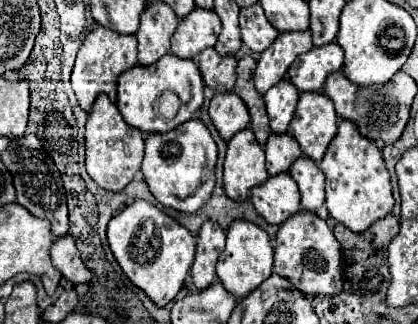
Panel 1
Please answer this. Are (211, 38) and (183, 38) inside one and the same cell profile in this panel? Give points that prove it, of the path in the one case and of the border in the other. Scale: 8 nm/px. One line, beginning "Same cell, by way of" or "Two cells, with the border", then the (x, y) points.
Same cell, by way of (188, 44)

